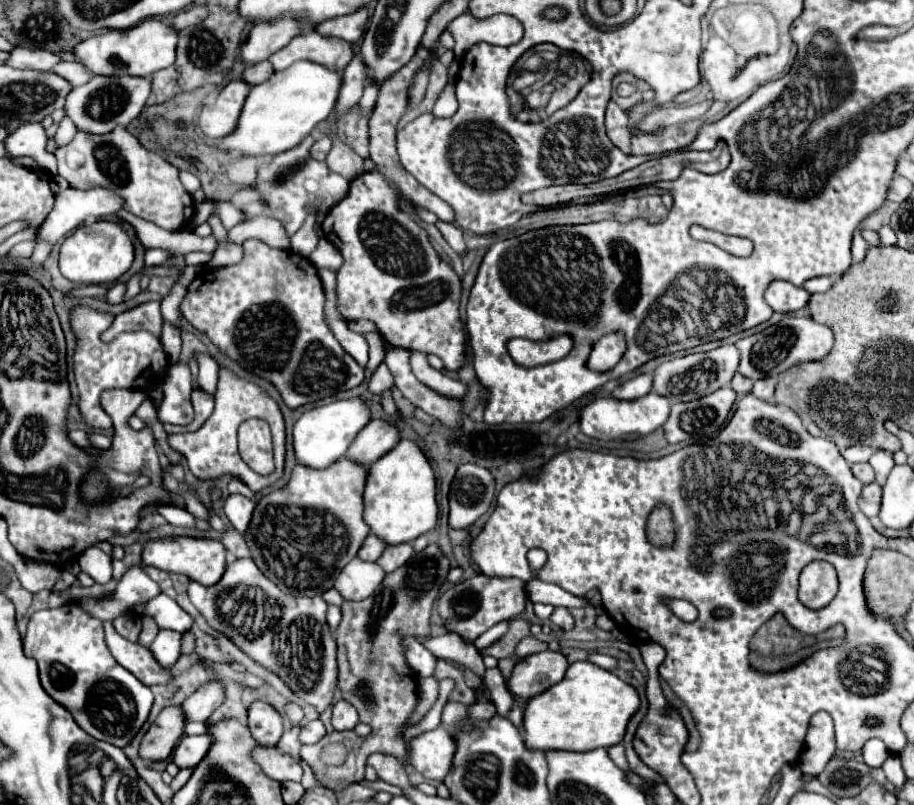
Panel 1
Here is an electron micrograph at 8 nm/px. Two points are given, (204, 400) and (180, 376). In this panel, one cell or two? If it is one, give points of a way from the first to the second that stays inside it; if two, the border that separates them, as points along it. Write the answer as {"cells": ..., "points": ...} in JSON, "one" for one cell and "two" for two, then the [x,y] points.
{"cells":"two","points":[[164,425],[169,423],[173,425],[186,426],[192,423],[192,420],[195,416],[195,412],[191,401],[191,395],[193,390]]}

